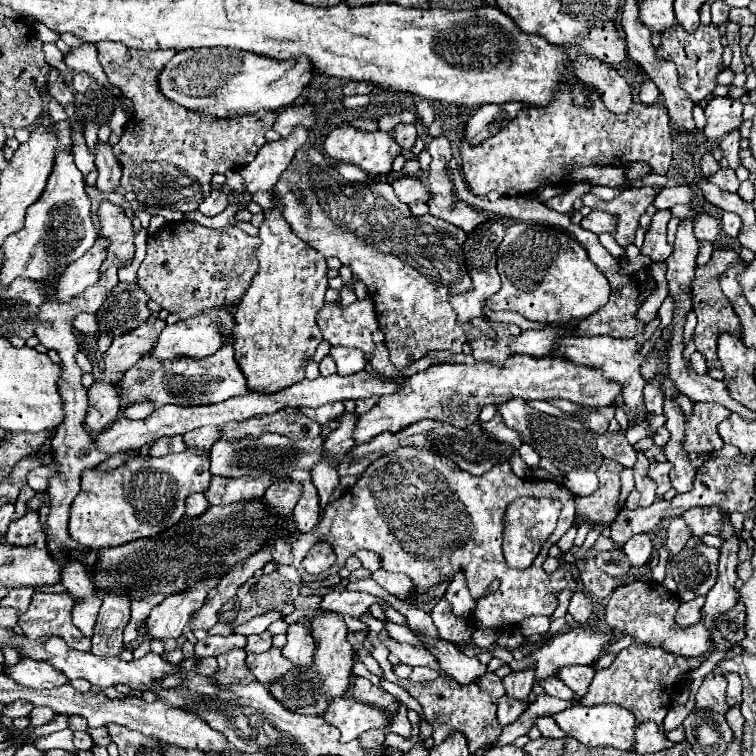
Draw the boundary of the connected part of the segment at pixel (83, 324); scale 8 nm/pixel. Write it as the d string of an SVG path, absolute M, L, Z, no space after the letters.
M78 314L74 320L72 320L73 327L78 331L96 334L96 326L98 326L98 320L94 314Z

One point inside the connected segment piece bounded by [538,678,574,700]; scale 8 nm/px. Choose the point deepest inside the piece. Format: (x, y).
(553, 686)

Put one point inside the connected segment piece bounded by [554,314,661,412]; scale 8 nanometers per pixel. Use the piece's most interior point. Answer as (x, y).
(620, 361)

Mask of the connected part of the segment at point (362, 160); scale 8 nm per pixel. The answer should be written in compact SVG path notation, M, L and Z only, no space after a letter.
M342 124L324 140L324 152L338 162L356 164L370 176L382 176L390 172L400 146L392 138L392 132L360 132L350 124Z

